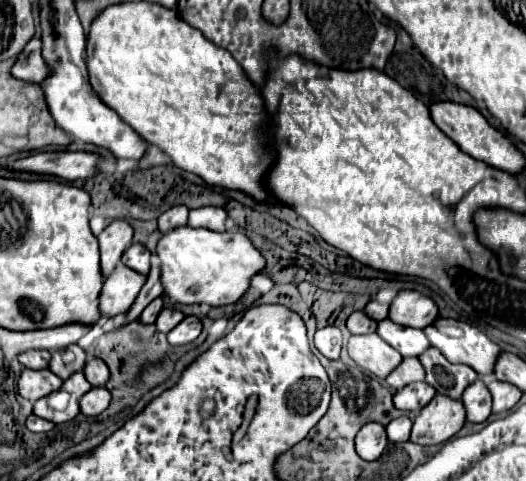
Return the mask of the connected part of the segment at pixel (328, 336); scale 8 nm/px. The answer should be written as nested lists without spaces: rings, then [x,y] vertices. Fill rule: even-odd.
[[[326,326],[316,332],[314,344],[322,356],[326,356],[328,360],[338,360],[342,348],[342,334],[334,326]]]

